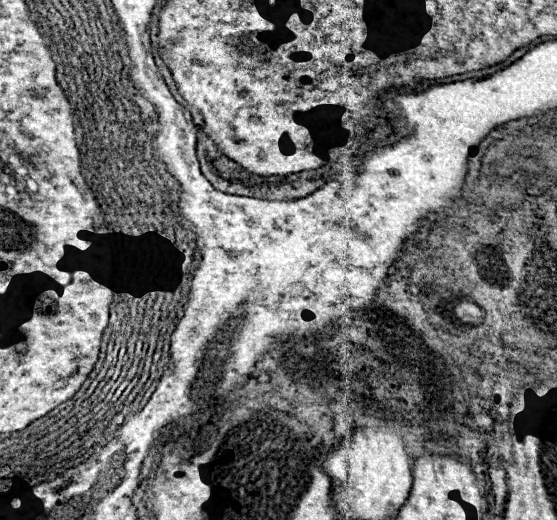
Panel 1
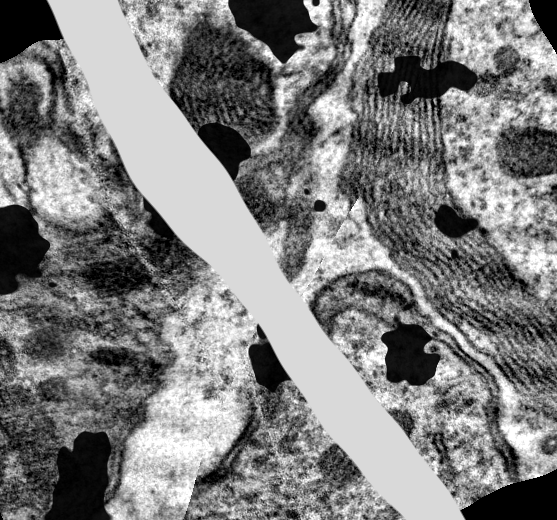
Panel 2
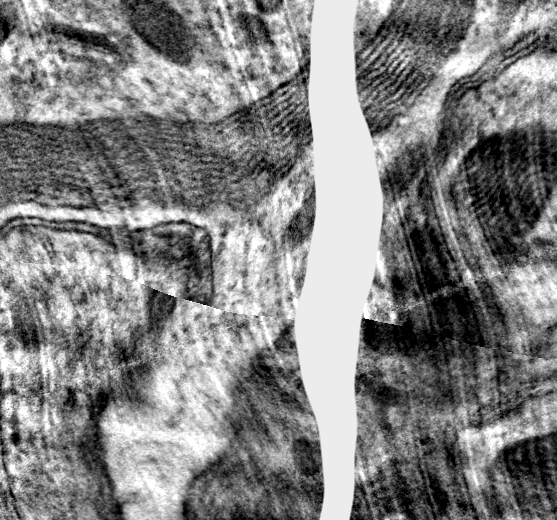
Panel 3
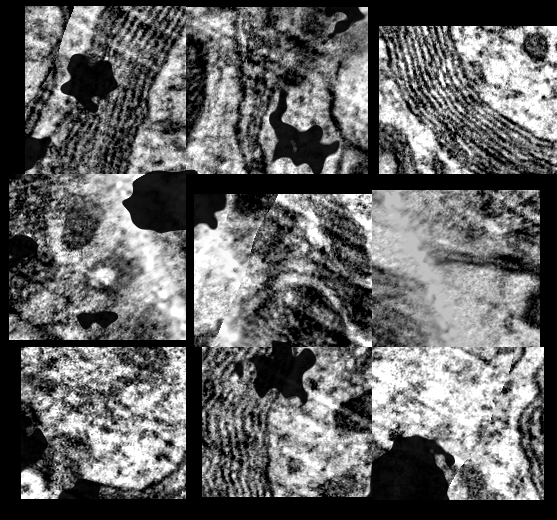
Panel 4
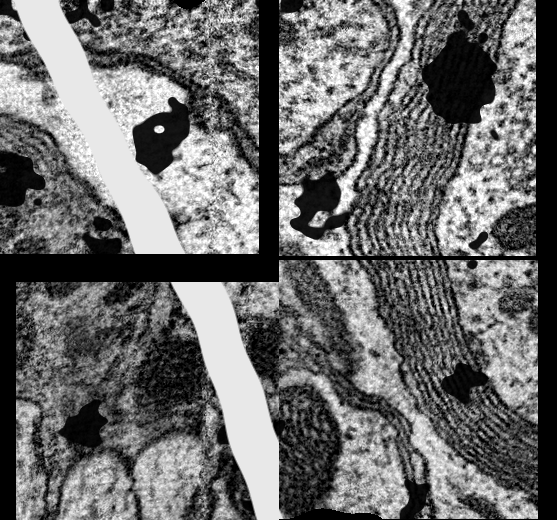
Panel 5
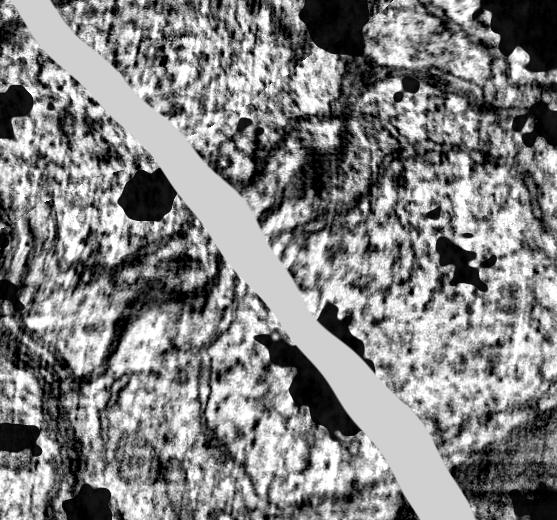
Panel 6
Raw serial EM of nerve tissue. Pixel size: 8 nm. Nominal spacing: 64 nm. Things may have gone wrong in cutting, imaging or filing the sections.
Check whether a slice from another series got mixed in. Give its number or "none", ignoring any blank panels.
6

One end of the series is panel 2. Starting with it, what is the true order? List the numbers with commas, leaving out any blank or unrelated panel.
2, 5, 3, 4, 1

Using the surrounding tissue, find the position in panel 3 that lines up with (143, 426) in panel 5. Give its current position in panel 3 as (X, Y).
(501, 334)

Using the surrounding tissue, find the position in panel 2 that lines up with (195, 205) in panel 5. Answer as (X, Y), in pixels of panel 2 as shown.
(187, 362)

